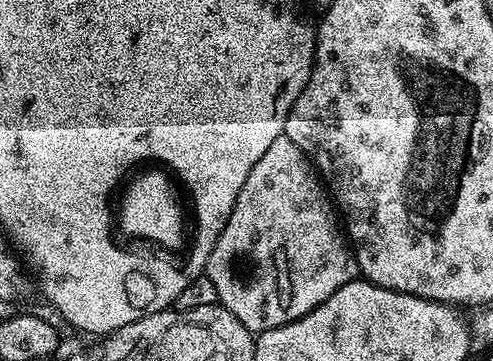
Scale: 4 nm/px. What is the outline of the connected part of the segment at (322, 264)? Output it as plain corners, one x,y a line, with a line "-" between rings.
284,136
276,138
271,144
271,148
267,148
267,152
263,152
263,156
259,156
259,164
255,164
255,168
251,168
251,176
247,176
247,184
243,184
243,188
239,188
239,196
235,200
231,220
227,220
227,228
223,228
209,257
207,277
211,280
211,284
215,284
218,303
227,307
249,330
254,332
270,330
293,322
305,314
310,314
319,304
323,304
323,300
327,300
335,292
339,292
339,288
343,288
343,284
354,281
358,274
357,259
347,241
346,231
339,221
338,211
323,185
321,175
317,173
313,161
301,151
299,144
295,144
290,138

